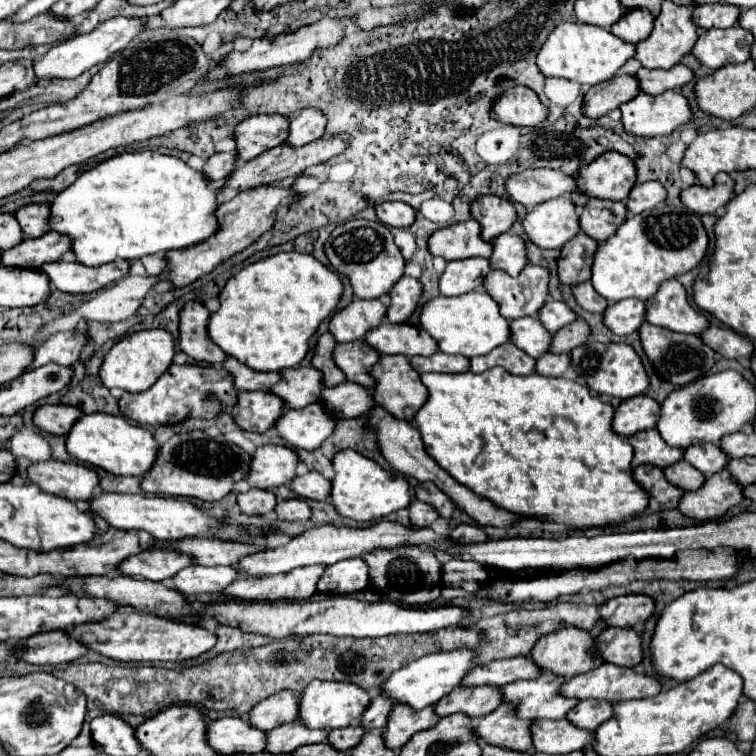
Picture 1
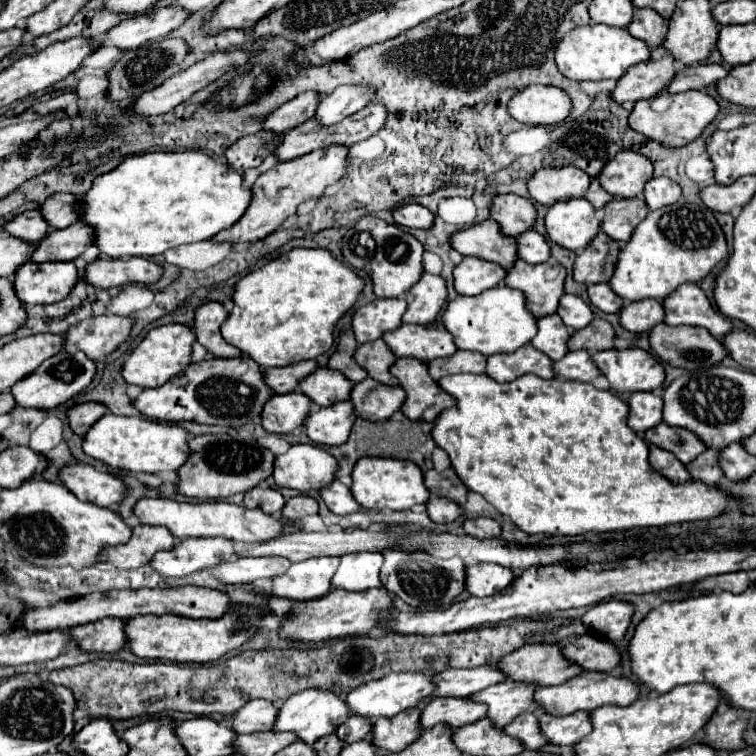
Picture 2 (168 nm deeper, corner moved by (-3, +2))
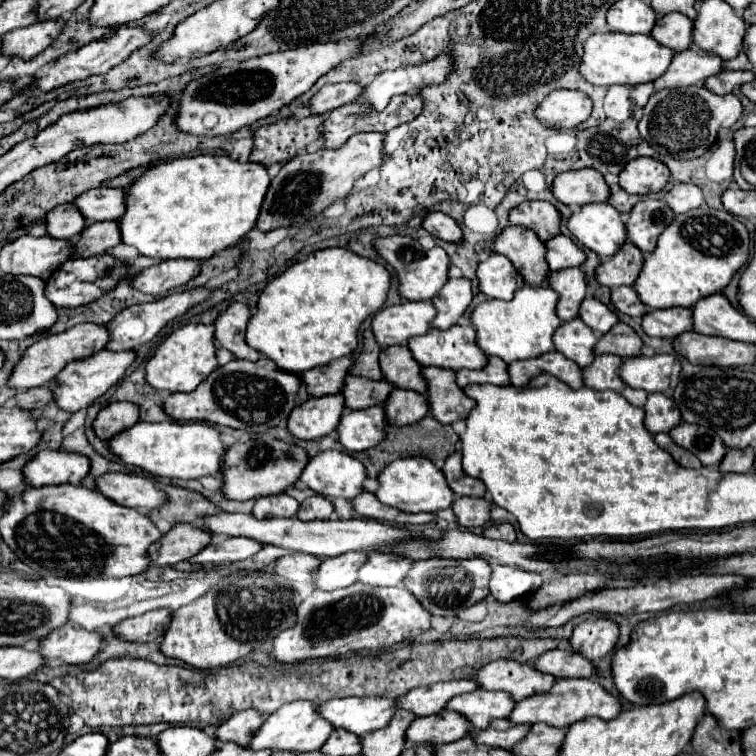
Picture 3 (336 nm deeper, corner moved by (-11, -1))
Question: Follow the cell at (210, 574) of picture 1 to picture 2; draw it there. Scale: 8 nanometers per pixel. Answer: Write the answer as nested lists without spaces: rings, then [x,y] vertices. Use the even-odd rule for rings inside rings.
[[[239,557],[231,559],[215,573],[225,583],[251,583],[261,577],[277,577],[287,571],[289,563],[283,557]]]

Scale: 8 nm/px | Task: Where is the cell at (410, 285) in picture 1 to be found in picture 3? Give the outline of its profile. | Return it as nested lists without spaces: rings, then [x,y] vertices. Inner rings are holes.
[[[449,278],[447,284],[431,298],[431,304],[437,308],[437,316],[431,320],[431,328],[447,330],[471,304],[471,282],[467,278]]]

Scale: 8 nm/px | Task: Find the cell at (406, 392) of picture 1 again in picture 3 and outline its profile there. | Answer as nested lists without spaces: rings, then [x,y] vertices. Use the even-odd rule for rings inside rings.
[[[429,366],[421,370],[421,376],[427,382],[429,414],[435,416],[441,424],[453,424],[455,420],[463,420],[475,406],[475,402],[467,398],[459,386],[455,386],[453,370]]]

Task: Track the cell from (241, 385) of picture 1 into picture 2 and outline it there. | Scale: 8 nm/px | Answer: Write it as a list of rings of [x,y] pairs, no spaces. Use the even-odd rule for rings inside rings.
[[[315,359],[279,367],[279,369],[265,369],[265,381],[275,393],[291,393],[291,391],[297,391],[299,383],[307,375],[315,373],[317,369],[319,369],[319,363]]]

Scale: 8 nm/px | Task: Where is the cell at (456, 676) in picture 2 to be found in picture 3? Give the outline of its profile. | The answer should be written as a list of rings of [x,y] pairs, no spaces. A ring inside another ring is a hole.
[[[451,680],[451,682],[437,682],[431,686],[415,688],[409,694],[399,698],[399,706],[411,710],[417,716],[431,716],[441,712],[447,702],[459,694],[467,694],[477,690],[479,684],[475,680]]]

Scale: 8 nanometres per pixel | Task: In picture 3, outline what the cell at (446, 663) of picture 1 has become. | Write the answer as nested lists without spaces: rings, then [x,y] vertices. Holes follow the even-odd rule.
[[[351,696],[337,698],[319,706],[319,714],[323,714],[323,718],[327,718],[335,728],[347,728],[357,736],[387,726],[397,710],[397,698],[389,696]]]

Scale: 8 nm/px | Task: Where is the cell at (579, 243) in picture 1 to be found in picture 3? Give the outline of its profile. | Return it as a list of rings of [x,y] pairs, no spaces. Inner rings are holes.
[[[625,242],[625,246],[621,246],[619,252],[615,252],[609,260],[601,262],[595,268],[595,278],[601,286],[609,286],[609,288],[633,286],[641,266],[643,266],[641,250],[631,242]]]

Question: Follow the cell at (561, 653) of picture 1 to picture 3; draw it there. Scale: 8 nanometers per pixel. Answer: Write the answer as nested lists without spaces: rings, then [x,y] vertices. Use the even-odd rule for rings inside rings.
[[[495,660],[475,676],[481,688],[511,692],[515,702],[529,698],[531,694],[541,694],[553,688],[555,676],[535,670],[535,666],[515,660]]]

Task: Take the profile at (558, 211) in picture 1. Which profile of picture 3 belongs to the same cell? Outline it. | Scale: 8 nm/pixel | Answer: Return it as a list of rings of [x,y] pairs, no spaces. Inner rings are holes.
[[[595,202],[595,204],[581,206],[579,212],[573,212],[569,216],[567,228],[585,248],[593,250],[599,258],[611,258],[619,250],[619,246],[623,246],[623,242],[627,240],[625,224],[621,220],[621,214],[607,202]]]

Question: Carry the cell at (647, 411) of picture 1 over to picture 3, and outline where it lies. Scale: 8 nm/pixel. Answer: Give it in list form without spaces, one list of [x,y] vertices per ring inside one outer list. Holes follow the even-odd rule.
[[[661,392],[649,394],[647,404],[645,404],[645,428],[651,434],[669,432],[679,422],[681,422],[681,414],[679,414],[679,408],[675,406],[673,398],[669,398]]]

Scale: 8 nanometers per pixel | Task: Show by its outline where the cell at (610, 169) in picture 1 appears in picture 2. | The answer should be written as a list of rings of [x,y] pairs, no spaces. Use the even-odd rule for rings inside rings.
[[[621,151],[603,167],[599,181],[613,197],[635,197],[643,191],[651,177],[653,165],[645,155],[635,151]]]

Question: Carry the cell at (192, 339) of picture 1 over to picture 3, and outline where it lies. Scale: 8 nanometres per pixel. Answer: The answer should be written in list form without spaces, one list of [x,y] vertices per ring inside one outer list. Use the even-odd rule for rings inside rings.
[[[231,304],[215,320],[215,342],[233,352],[235,358],[259,360],[259,352],[245,344],[245,326],[249,322],[249,308],[245,304]]]

